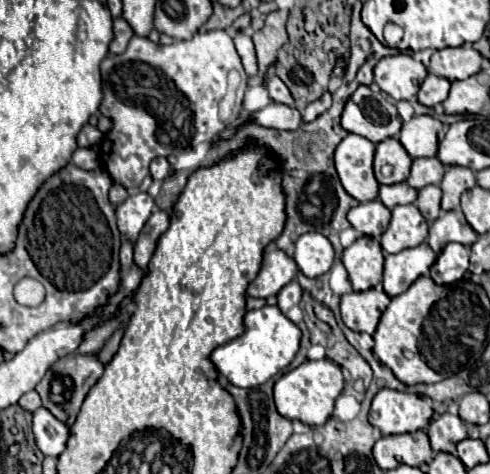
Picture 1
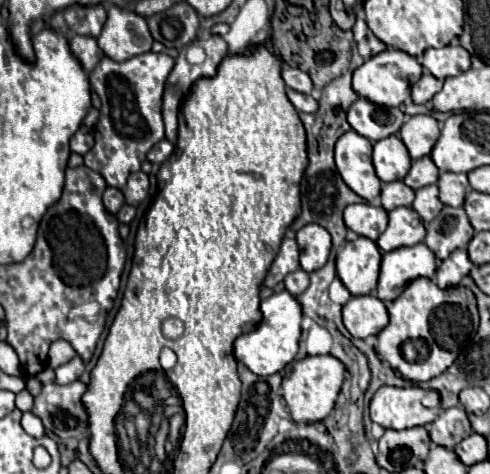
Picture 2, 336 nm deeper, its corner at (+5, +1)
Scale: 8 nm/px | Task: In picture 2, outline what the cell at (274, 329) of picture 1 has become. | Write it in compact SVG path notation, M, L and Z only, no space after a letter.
M286 289L264 299L260 303L260 311L264 315L260 325L254 331L244 333L234 341L234 357L238 363L246 365L254 375L266 377L282 371L296 357L302 311L300 311L300 303Z

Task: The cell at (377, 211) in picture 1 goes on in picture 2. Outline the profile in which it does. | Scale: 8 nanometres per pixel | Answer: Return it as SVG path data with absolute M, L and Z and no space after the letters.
M360 203L360 205L348 205L344 209L344 223L354 233L368 237L376 241L388 223L388 213L382 207Z

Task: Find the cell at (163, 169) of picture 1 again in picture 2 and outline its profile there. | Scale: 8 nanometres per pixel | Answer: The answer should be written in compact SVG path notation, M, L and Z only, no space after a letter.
M162 139L160 143L156 143L156 147L152 147L152 151L148 151L148 161L160 165L172 155L172 149L174 149L174 145L168 139Z

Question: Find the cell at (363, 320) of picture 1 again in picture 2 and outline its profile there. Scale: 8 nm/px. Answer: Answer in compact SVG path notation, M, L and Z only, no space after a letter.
M358 295L342 307L342 321L352 337L366 339L388 325L388 311L376 295Z

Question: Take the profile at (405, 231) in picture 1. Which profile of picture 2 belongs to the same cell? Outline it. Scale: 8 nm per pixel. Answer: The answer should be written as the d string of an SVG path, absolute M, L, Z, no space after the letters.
M396 207L388 213L388 217L390 217L388 227L376 241L382 251L394 251L398 247L416 245L424 239L426 231L424 231L420 215L416 215L414 209Z

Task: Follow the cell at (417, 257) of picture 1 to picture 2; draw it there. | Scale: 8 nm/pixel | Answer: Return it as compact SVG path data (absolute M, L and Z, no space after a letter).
M424 243L416 247L400 247L400 251L388 251L382 255L380 279L376 295L382 301L394 301L410 281L426 277L436 279L436 257Z

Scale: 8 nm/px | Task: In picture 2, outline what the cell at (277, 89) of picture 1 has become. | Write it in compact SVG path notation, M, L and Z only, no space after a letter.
M284 65L284 67L282 67L282 79L284 79L284 83L286 83L290 89L294 89L294 91L300 91L300 93L304 93L304 95L308 95L308 93L312 91L312 81L310 81L310 77L308 77L304 71L300 71L300 69L294 69L294 67Z

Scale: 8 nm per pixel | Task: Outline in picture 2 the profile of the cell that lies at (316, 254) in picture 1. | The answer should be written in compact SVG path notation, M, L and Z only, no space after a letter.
M310 223L296 233L296 243L300 247L300 267L306 273L318 271L326 265L330 255L330 235L324 227Z

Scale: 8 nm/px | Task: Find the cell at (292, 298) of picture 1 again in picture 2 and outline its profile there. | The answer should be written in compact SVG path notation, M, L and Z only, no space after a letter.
M298 269L294 271L292 275L288 275L284 279L284 285L286 285L286 291L292 295L292 297L298 297L300 293L304 293L308 289L308 273Z

